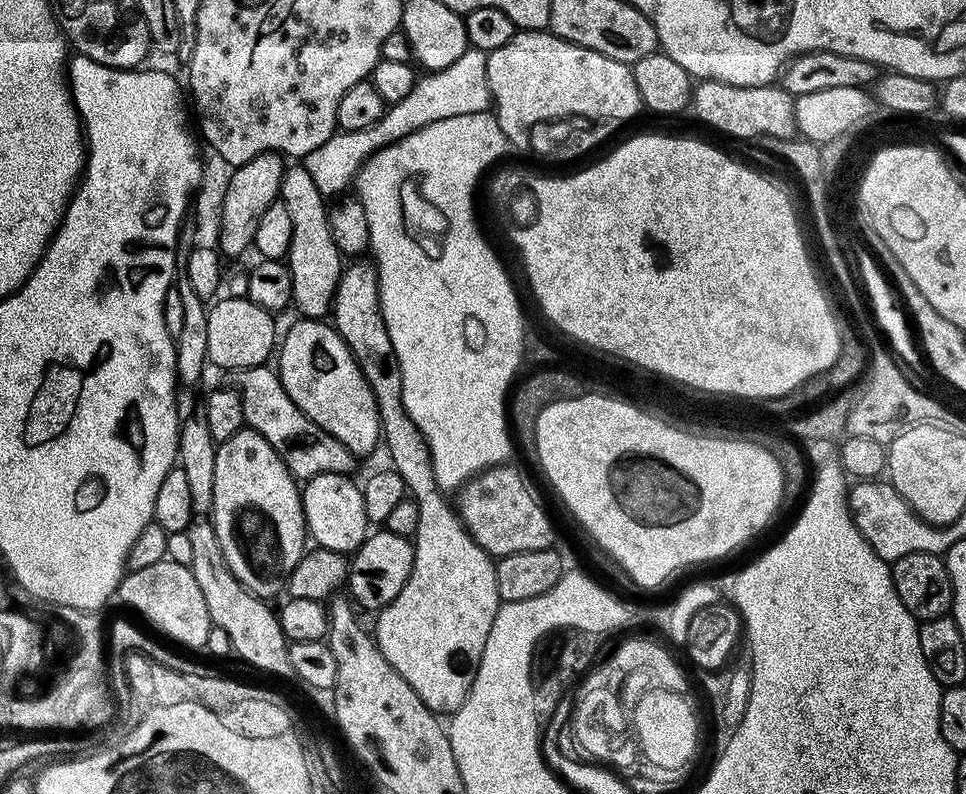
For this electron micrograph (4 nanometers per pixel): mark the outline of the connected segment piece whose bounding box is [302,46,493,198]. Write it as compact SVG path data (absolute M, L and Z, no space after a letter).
M470 46L462 54L462 58L458 58L458 62L452 62L450 66L446 66L438 72L428 72L421 75L417 79L414 90L406 98L402 98L402 102L391 105L385 111L382 119L374 126L366 130L354 130L353 132L337 131L335 136L330 137L326 142L322 142L322 146L318 146L318 150L310 150L310 154L303 157L302 167L310 174L310 178L314 178L314 186L318 186L320 193L326 198L332 198L343 193L347 189L344 187L351 180L353 183L357 179L360 167L379 148L384 148L387 144L393 144L418 130L422 130L422 126L430 126L430 122L442 122L442 118L458 118L458 114L487 112L492 107L492 90L488 81L488 53L479 52L477 48Z

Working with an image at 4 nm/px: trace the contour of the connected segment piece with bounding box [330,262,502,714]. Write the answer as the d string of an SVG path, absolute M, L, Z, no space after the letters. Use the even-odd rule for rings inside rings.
M352 262L352 264L343 269L340 274L340 287L338 289L338 299L335 301L334 307L330 313L331 319L334 321L334 327L340 333L341 338L349 352L360 364L362 374L368 379L368 385L372 387L372 393L376 399L376 405L380 408L380 427L382 429L383 439L388 440L388 452L392 455L391 467L404 479L404 484L409 493L424 492L418 496L418 530L414 537L414 551L416 557L412 563L412 573L406 582L406 586L402 586L402 590L398 594L398 598L394 598L385 608L379 609L376 620L376 630L374 629L374 637L377 646L380 648L382 654L389 662L390 666L394 668L406 680L407 683L418 694L418 698L422 698L422 702L426 702L426 706L432 709L437 714L455 713L456 709L461 708L464 704L465 698L468 697L468 689L473 677L476 676L476 671L480 665L482 658L482 650L486 650L486 638L490 634L490 626L494 626L494 618L498 614L500 605L502 603L500 595L498 594L498 582L496 581L496 565L493 557L488 553L481 550L479 546L472 541L472 537L468 535L465 527L460 522L457 509L451 503L448 504L444 501L445 493L437 490L438 485L435 476L432 475L432 461L428 454L428 442L425 440L424 435L418 430L418 426L410 419L407 412L404 410L404 403L402 402L402 382L400 381L400 365L396 362L396 355L392 353L392 343L390 342L390 334L388 328L384 325L384 315L380 312L380 282L376 279L376 269L371 263L356 264L360 262Z

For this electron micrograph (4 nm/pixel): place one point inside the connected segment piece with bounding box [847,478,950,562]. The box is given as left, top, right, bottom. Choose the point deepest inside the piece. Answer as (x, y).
(889, 525)

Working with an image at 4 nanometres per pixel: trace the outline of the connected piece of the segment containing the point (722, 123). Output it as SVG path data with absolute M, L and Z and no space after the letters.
M701 80L695 85L690 108L710 127L717 128L728 136L737 136L740 140L752 142L760 135L790 139L798 132L796 102L783 86L734 86L717 80Z

